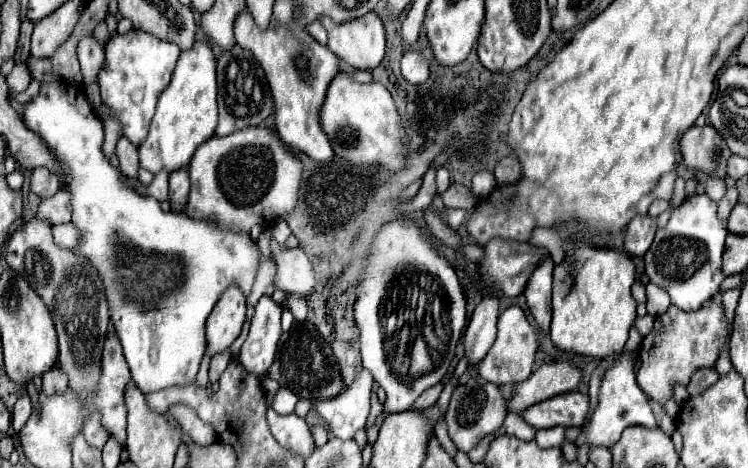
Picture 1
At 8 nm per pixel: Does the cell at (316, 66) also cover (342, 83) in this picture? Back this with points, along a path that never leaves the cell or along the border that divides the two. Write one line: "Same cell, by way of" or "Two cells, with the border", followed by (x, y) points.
Two cells, with the border (334, 155), (327, 135), (320, 129), (318, 115), (331, 80), (342, 69)

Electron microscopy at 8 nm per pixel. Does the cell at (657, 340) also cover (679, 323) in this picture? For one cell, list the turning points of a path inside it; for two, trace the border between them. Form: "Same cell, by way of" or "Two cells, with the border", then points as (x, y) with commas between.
Same cell, by way of (674, 337)

